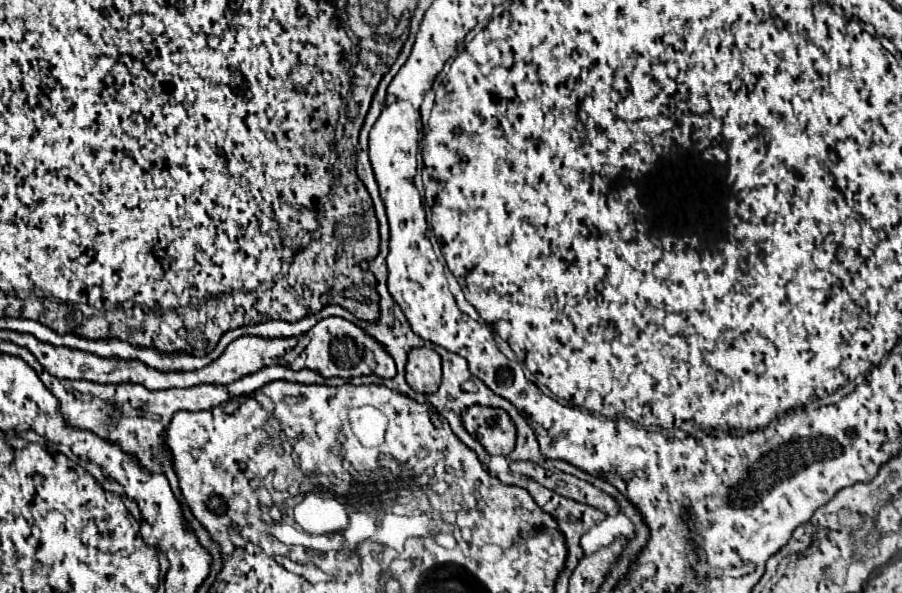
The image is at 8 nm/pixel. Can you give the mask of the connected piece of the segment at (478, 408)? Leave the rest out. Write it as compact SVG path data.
M472 405L470 409L466 409L466 413L462 415L464 427L468 433L476 433L474 437L484 445L484 449L490 455L510 455L514 451L516 445L516 429L514 423L510 419L510 415L504 409L494 409L494 407L482 407L482 405Z

